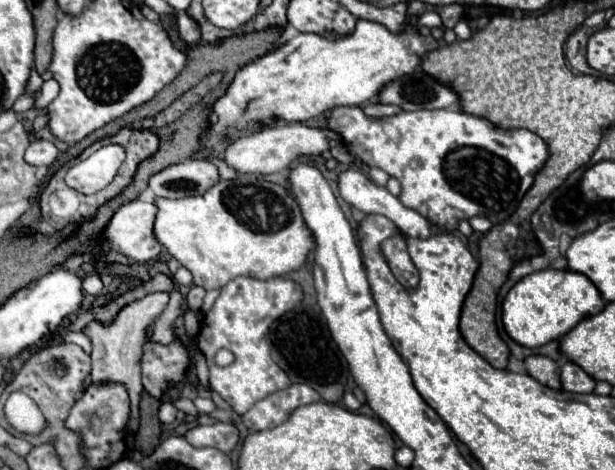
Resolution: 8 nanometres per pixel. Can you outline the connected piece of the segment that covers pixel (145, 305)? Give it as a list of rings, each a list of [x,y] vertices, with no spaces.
[[[152,293],[140,301],[126,305],[110,325],[102,325],[92,321],[84,333],[92,341],[92,381],[94,383],[120,383],[126,387],[130,397],[130,421],[126,425],[126,433],[134,433],[138,429],[138,401],[142,393],[140,383],[140,359],[142,359],[142,345],[146,343],[148,329],[156,323],[168,303],[168,293]]]

